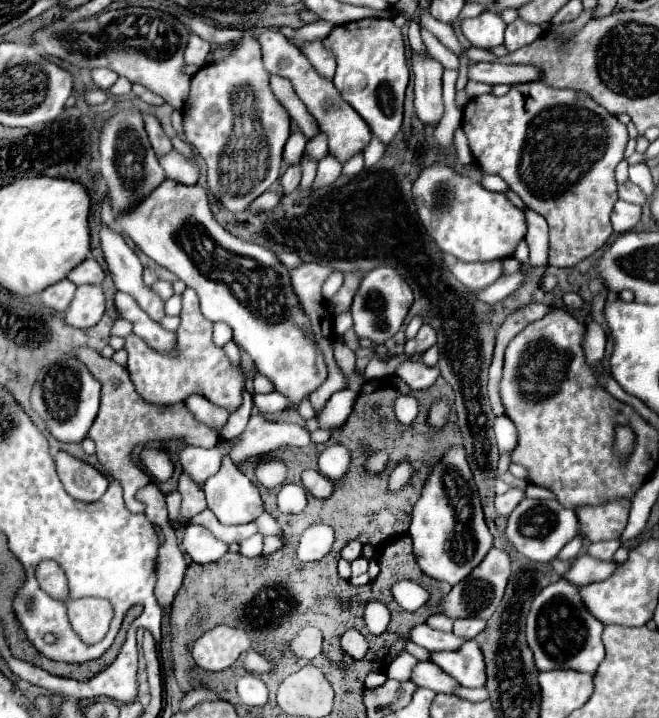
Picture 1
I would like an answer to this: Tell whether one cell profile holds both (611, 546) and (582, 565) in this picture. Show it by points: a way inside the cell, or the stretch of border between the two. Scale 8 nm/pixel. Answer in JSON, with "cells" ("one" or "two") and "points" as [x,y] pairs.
{"cells":"two","points":[[585,553],[591,555],[591,557],[595,557],[596,559],[601,559],[602,561],[614,560]]}

